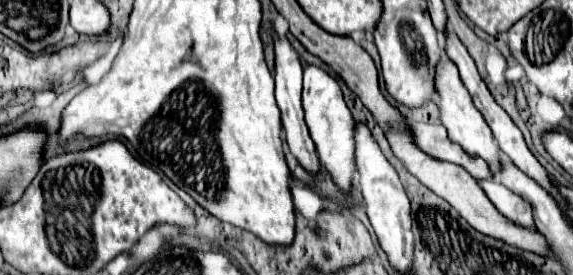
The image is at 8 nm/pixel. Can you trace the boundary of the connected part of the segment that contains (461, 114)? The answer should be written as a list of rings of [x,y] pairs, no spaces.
[[[444,56],[444,58],[438,60],[438,68],[436,68],[434,74],[436,74],[436,78],[434,78],[436,80],[434,82],[436,84],[436,92],[438,92],[438,98],[440,98],[440,102],[438,102],[440,120],[446,126],[450,140],[460,144],[468,154],[484,158],[488,162],[490,170],[494,172],[494,176],[498,176],[498,172],[500,172],[500,148],[492,138],[490,126],[486,124],[482,114],[472,104],[470,94],[466,92],[466,86],[462,84],[462,80],[458,76],[458,68],[454,68],[454,64],[450,64],[450,60],[446,60],[446,56]]]

